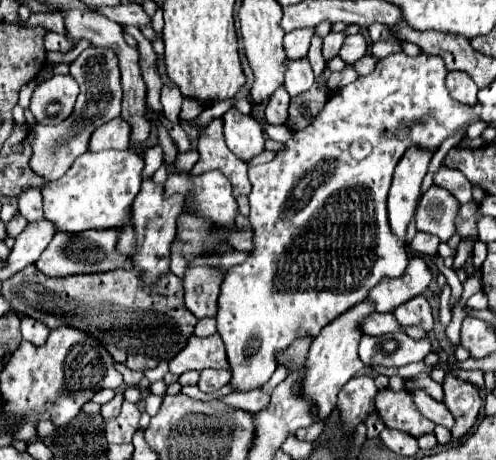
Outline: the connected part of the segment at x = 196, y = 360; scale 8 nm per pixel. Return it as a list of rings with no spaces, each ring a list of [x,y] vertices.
[[[219,334],[197,338],[191,336],[187,346],[169,362],[169,372],[181,376],[187,370],[205,370],[205,368],[225,368],[229,370],[229,362],[225,356],[225,346]]]

